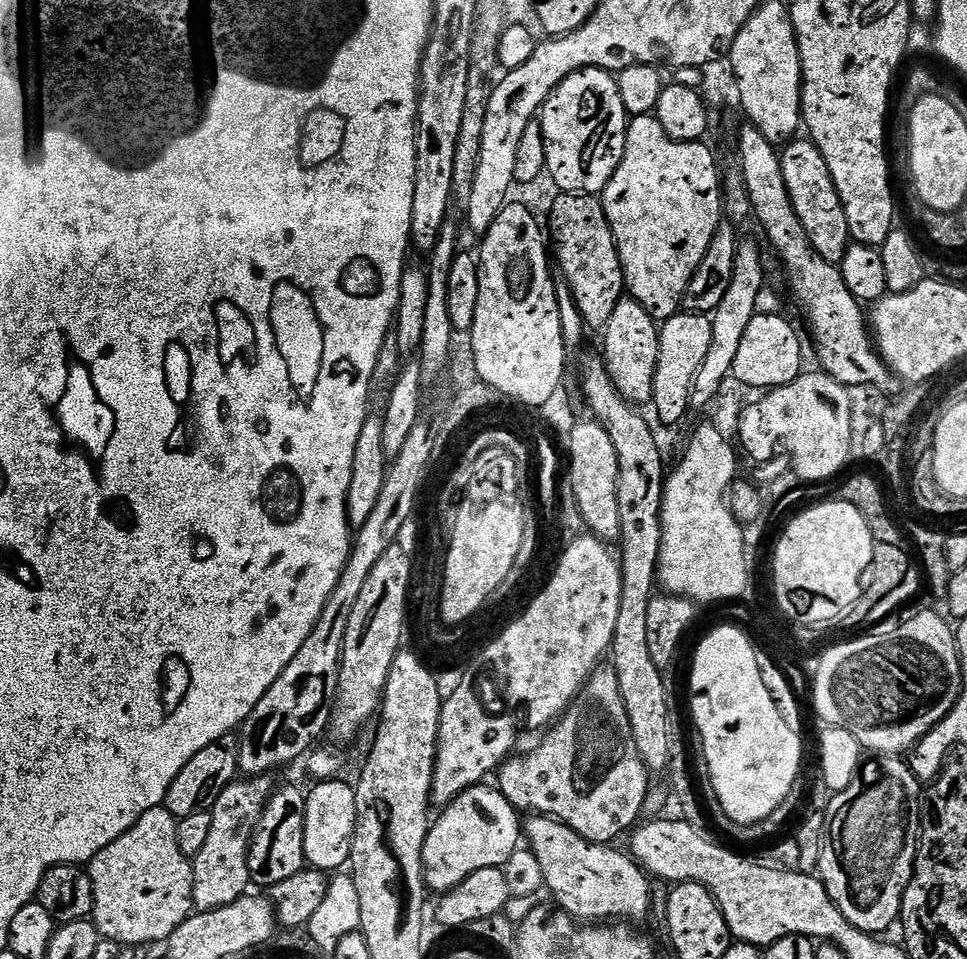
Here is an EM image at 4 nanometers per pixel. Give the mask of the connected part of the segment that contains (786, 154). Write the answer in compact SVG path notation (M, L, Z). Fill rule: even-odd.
M793 139L783 145L780 152L782 178L786 178L786 190L790 190L790 202L794 202L796 217L800 219L802 226L806 226L810 242L814 242L814 250L818 250L818 254L822 254L826 262L838 266L850 243L846 210L842 206L842 198L838 198L830 166L826 166L826 158L822 158L818 146L813 144L811 139L800 139Z

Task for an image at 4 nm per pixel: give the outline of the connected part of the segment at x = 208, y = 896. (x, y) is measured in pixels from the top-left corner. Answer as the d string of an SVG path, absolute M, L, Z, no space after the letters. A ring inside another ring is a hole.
M250 776L236 778L228 784L210 809L210 833L199 854L193 857L194 874L193 907L199 912L220 909L230 902L239 900L247 893L251 880L249 878L248 852L256 827L260 824L262 814L274 791L273 777Z

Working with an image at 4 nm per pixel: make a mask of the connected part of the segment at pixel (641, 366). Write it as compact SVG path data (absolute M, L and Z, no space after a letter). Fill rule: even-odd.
M622 298L618 306L614 306L614 314L610 314L608 327L603 329L604 352L602 359L608 367L614 386L624 399L644 406L652 399L654 390L654 374L658 366L658 350L660 349L660 330L657 321L641 304L631 298Z

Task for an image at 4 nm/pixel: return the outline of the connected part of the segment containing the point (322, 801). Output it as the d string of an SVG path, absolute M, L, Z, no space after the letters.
M333 778L313 783L313 788L307 789L306 792L304 859L311 867L325 874L343 869L352 859L352 843L356 833L356 789L351 783L348 785L340 779Z

